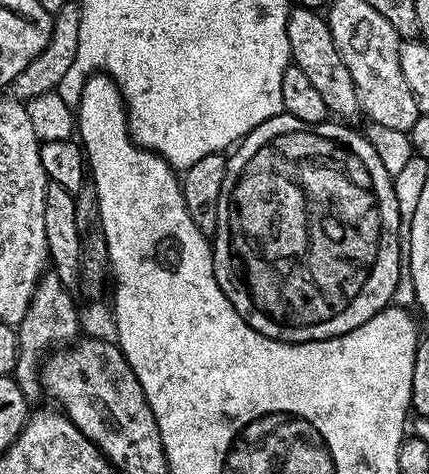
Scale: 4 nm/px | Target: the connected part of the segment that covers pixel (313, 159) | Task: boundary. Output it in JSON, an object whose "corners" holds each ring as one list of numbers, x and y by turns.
{"corners":[[281,112,278,116,268,119,265,125,256,127,252,132,247,135,247,137,242,138,240,144,229,154,228,160,226,162,226,174,224,175,224,183,220,187,220,212,218,212,218,220,220,222,220,235,224,237,224,261,222,259,215,260,214,262,214,278,216,283,224,291,224,295,232,303,232,307,236,307,236,311,241,315,241,317,250,324,253,329,260,331,264,335,273,337,279,341,293,341,295,343,299,341,323,341,329,337,339,337,344,335,348,331,352,331,351,325,342,325,342,316,348,311,348,303,352,303,352,299,356,299,356,295,360,295,360,287,364,287,364,279,368,279,370,274,370,268,372,263,376,259,376,253,378,251,378,241,384,236,382,232,382,222,378,218,378,208,376,207,376,199,372,195,370,190,370,180,368,179,368,171,364,171,364,166,362,161,367,161,369,163,378,162,379,159,383,157,380,149,377,149,372,142,366,137,361,137,354,129,349,129,349,124,339,123,334,119,327,119,321,121,320,123,304,123,300,119,296,119,291,113]]}

